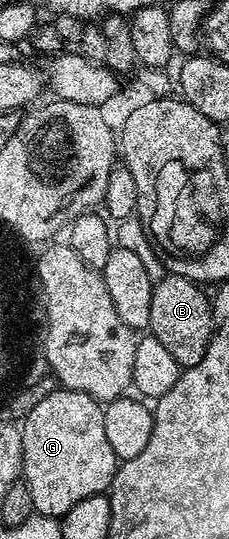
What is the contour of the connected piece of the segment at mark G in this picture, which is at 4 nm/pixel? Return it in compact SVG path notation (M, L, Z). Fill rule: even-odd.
M57 389L49 393L44 401L29 413L20 423L22 433L22 473L28 493L32 493L32 505L39 515L47 515L50 519L61 520L62 516L72 509L72 505L80 505L84 497L100 495L110 490L110 483L118 472L120 460L112 453L112 445L108 441L104 429L104 407L99 400L88 393Z

